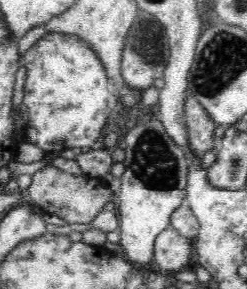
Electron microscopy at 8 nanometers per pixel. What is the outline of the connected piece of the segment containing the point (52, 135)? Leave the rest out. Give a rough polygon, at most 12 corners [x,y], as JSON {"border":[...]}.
{"border":[[83,37],[23,52],[24,139],[78,151],[123,111]]}

